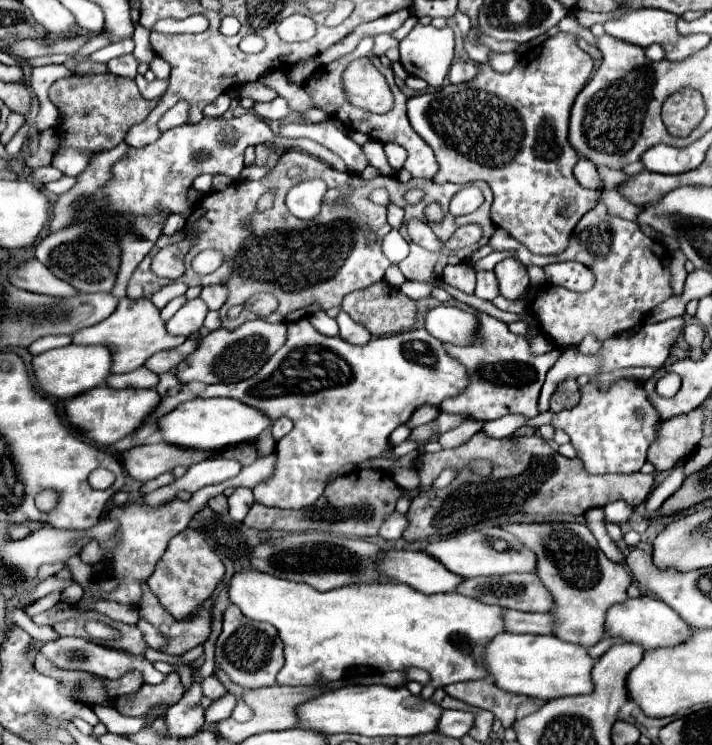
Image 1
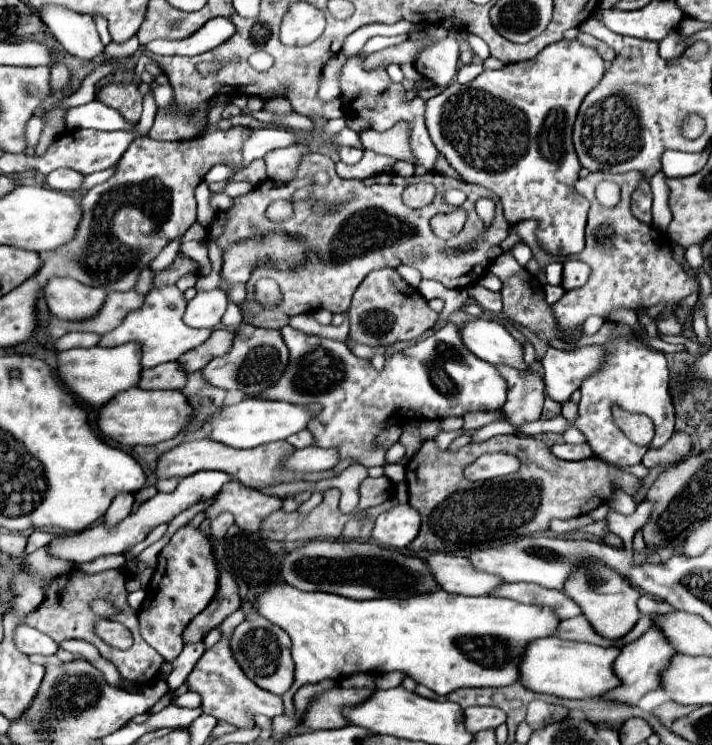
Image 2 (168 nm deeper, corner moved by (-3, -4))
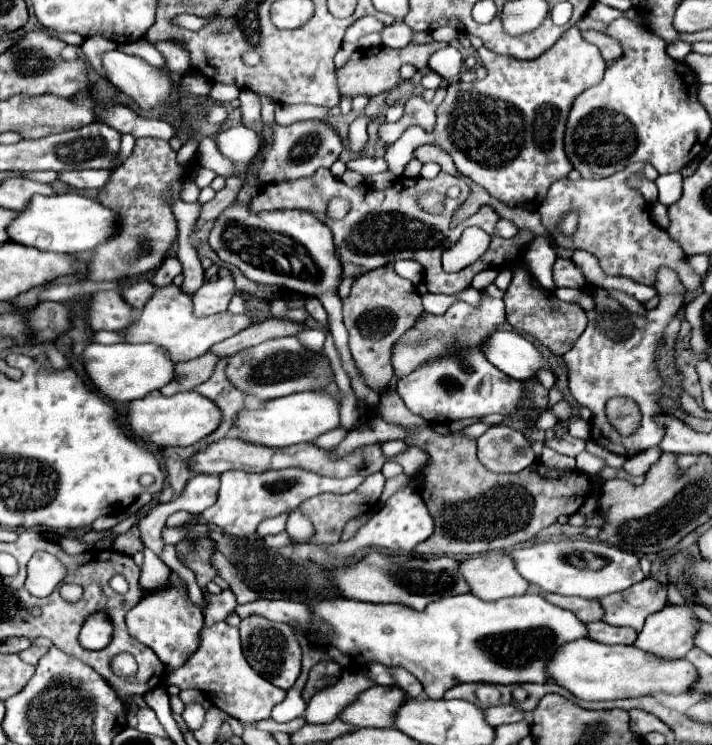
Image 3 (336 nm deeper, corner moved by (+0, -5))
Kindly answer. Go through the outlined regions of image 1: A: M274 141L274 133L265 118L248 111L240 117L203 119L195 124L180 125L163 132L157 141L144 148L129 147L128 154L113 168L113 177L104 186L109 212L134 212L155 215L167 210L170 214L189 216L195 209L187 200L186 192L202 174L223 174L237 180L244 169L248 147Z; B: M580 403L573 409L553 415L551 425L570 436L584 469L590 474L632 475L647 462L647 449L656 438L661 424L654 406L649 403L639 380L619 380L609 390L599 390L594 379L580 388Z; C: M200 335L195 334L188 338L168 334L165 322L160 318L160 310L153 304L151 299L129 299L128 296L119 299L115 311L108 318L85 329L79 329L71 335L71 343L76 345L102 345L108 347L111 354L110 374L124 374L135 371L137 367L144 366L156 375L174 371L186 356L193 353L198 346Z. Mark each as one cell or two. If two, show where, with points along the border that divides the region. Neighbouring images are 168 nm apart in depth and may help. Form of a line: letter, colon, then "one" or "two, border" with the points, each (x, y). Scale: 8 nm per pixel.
A: one
B: one
C: two, border (186, 339), (178, 346), (155, 352), (143, 365)

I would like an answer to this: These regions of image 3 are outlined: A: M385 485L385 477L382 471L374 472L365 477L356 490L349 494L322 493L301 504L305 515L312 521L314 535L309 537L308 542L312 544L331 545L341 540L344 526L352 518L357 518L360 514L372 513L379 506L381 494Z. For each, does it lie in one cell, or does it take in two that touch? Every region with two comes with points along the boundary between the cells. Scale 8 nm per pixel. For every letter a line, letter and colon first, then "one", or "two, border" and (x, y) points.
A: one

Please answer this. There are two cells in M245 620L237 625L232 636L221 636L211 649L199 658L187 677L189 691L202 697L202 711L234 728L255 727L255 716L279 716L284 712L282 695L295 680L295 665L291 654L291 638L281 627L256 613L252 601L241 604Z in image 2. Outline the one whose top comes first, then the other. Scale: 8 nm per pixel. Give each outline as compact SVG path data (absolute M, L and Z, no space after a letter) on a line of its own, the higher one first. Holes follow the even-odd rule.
M244 600L240 609L246 615L245 620L237 625L230 636L230 645L234 651L235 660L242 666L247 677L254 683L258 683L259 687L282 696L291 689L295 680L291 638L281 627L270 623L260 613L256 613L251 600L248 600L248 603L247 600Z
M221 636L211 649L207 649L199 658L186 680L189 691L202 697L202 711L217 720L226 721L234 728L251 729L255 727L255 716L279 716L284 712L282 696L270 693L254 683L242 666L237 663L230 645L230 636Z

